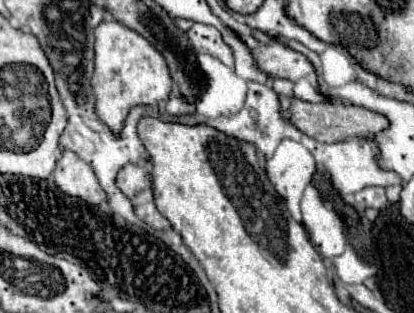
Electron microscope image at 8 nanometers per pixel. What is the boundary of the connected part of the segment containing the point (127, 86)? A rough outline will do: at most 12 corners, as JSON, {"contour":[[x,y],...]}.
{"contour":[[114,19],[96,27],[96,113],[120,131],[132,105],[168,99],[162,53]]}

